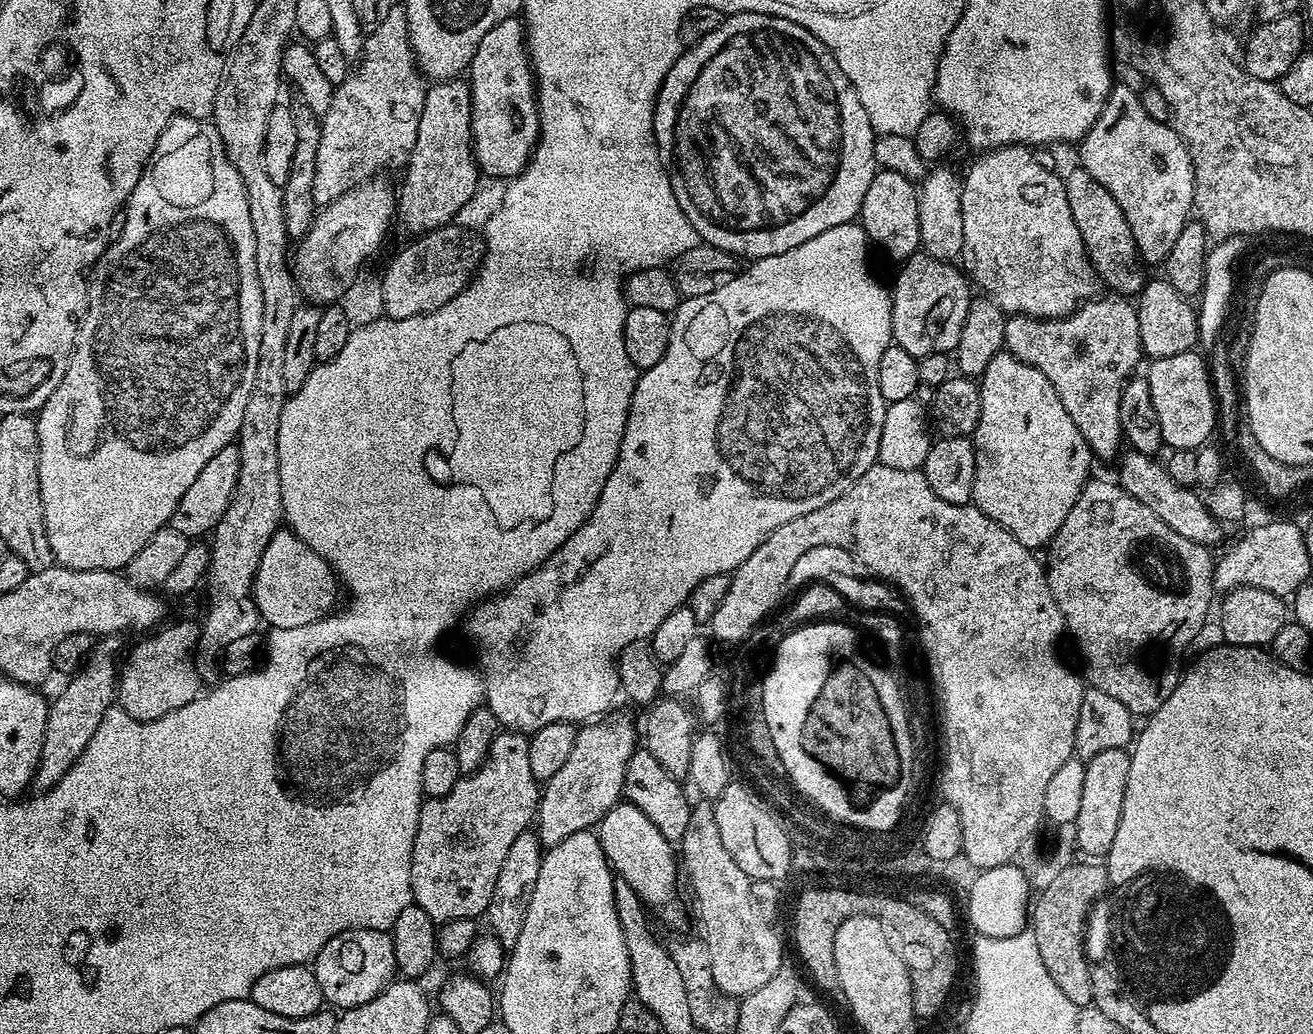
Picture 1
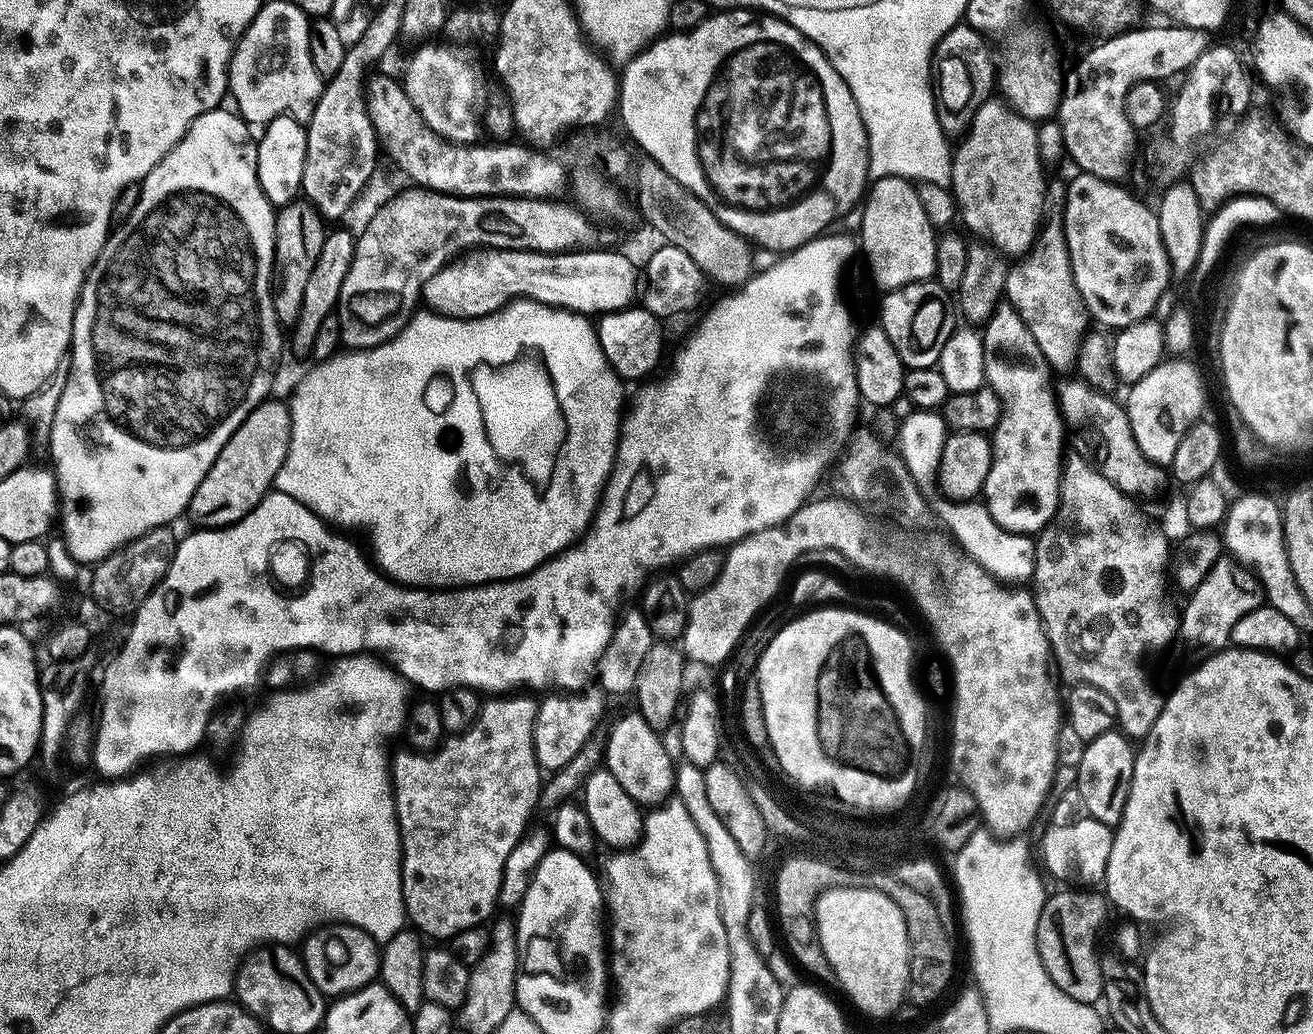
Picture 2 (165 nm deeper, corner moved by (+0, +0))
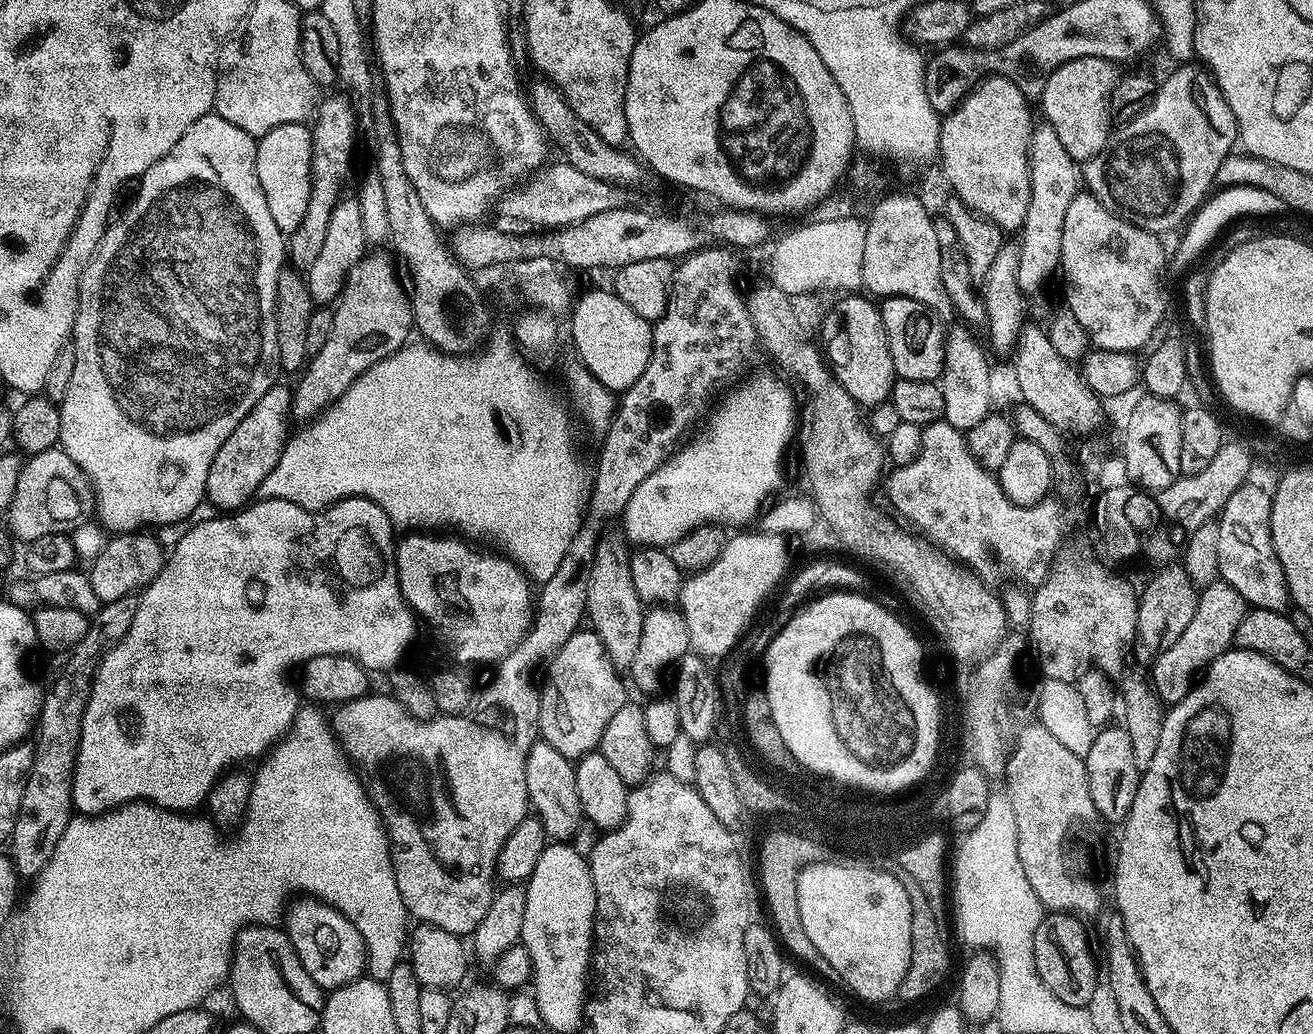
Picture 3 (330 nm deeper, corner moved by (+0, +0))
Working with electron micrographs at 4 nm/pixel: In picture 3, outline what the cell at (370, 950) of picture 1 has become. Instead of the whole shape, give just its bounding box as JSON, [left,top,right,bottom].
[286,898,368,990]

